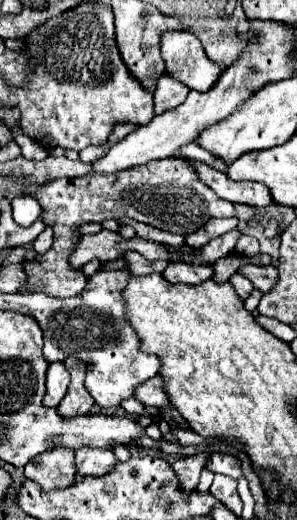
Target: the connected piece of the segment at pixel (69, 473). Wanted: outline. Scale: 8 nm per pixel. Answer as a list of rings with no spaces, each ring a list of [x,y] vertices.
[[[45,452],[25,464],[25,476],[35,480],[43,490],[67,488],[75,478],[73,452]]]

